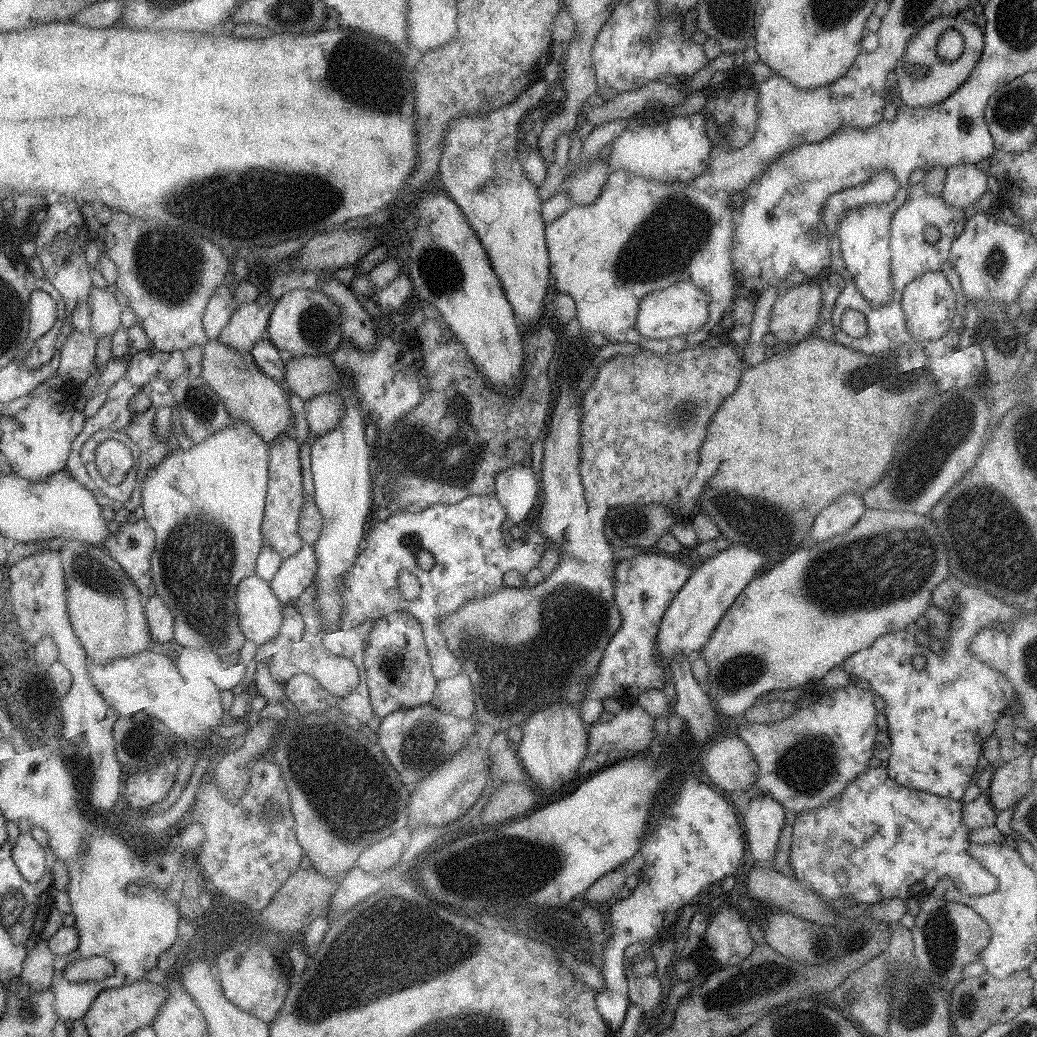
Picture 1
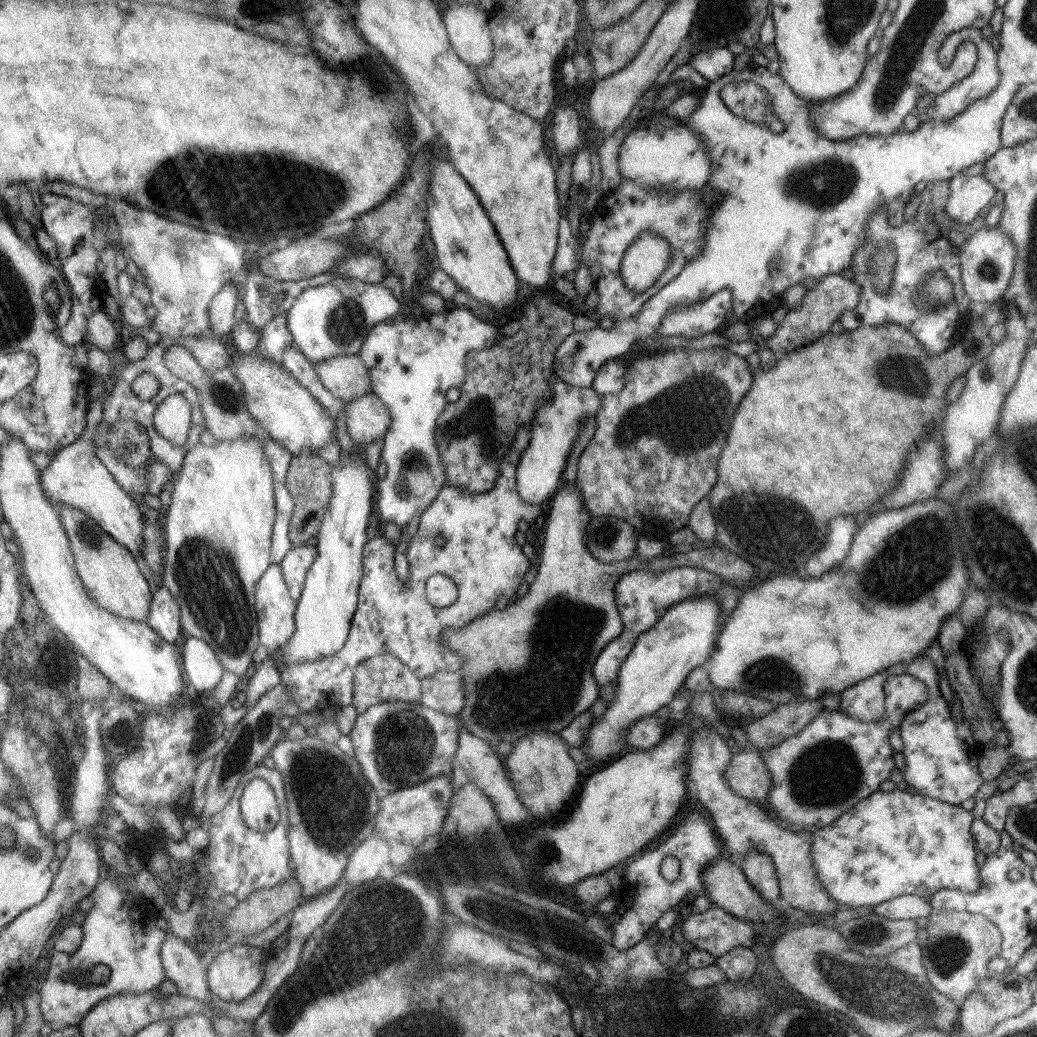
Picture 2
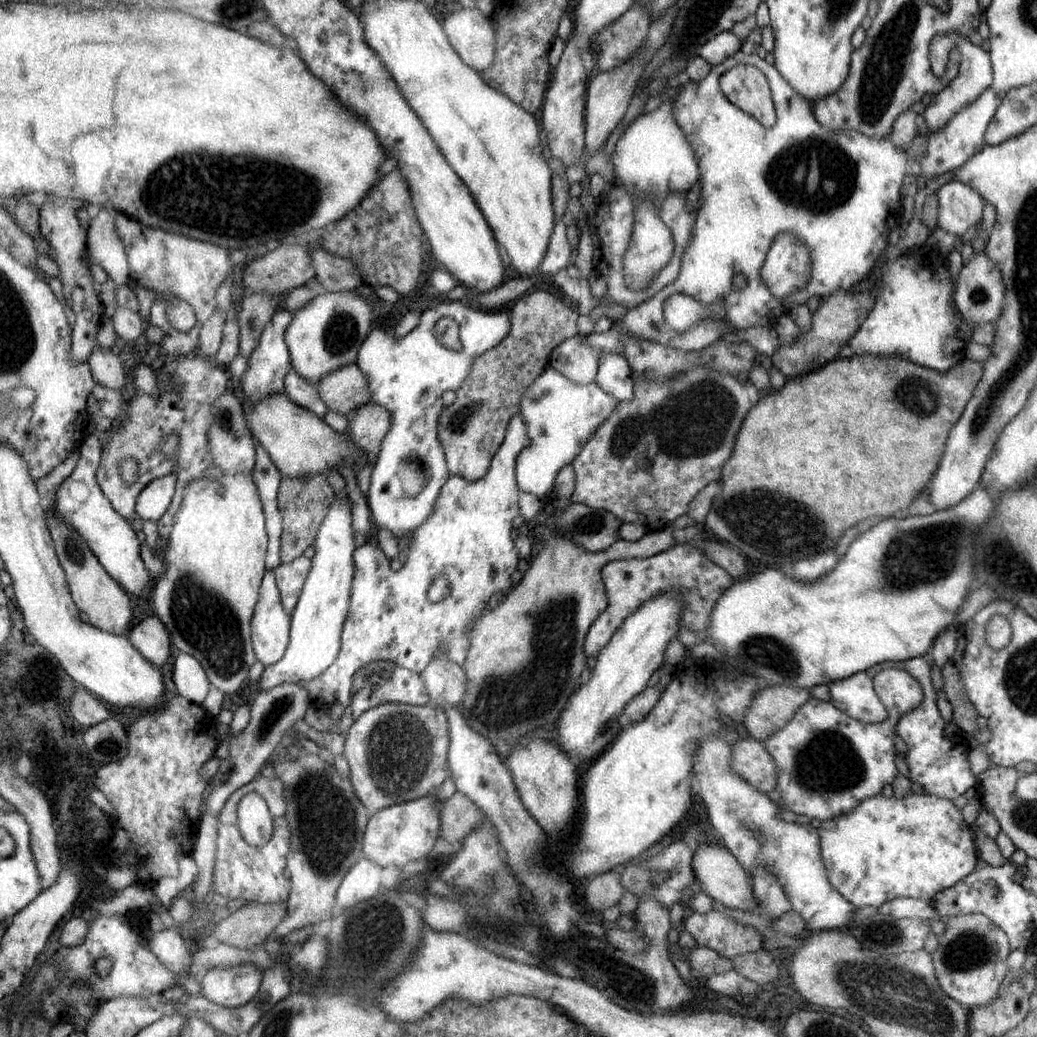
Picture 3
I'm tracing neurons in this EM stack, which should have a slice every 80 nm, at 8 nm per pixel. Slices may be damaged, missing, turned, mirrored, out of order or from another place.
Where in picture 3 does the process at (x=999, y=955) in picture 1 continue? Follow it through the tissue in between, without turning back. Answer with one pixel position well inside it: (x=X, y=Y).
(x=989, y=892)

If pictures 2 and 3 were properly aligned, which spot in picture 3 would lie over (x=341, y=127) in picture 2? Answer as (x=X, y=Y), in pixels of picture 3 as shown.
(x=333, y=127)

